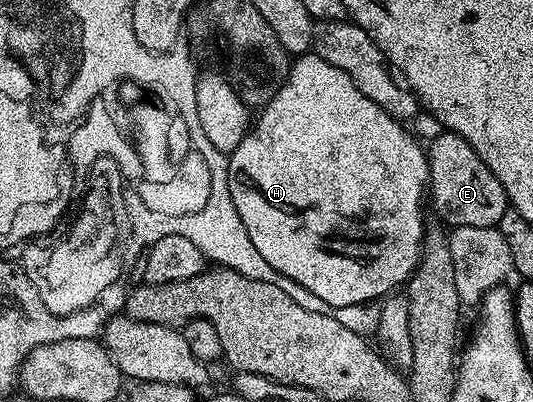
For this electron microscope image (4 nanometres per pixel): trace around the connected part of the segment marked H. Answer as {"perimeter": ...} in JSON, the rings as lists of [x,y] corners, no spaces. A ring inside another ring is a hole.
{"perimeter":[[[313,51],[301,53],[291,60],[290,73],[285,83],[277,86],[272,96],[274,98],[267,103],[266,110],[259,117],[257,114],[240,147],[236,147],[228,157],[228,191],[256,251],[260,251],[264,261],[282,276],[290,278],[294,285],[312,291],[312,295],[316,295],[318,299],[324,299],[324,303],[331,310],[374,303],[397,290],[397,285],[405,286],[411,273],[417,269],[422,252],[422,193],[424,197],[424,190],[430,179],[426,149],[418,146],[417,139],[406,130],[409,128],[403,122],[388,115],[388,111],[376,107],[376,103],[372,103],[368,95],[361,93],[356,83],[352,83],[352,79],[348,79],[348,75],[340,71],[340,67],[332,67],[332,63],[328,63]]]}

